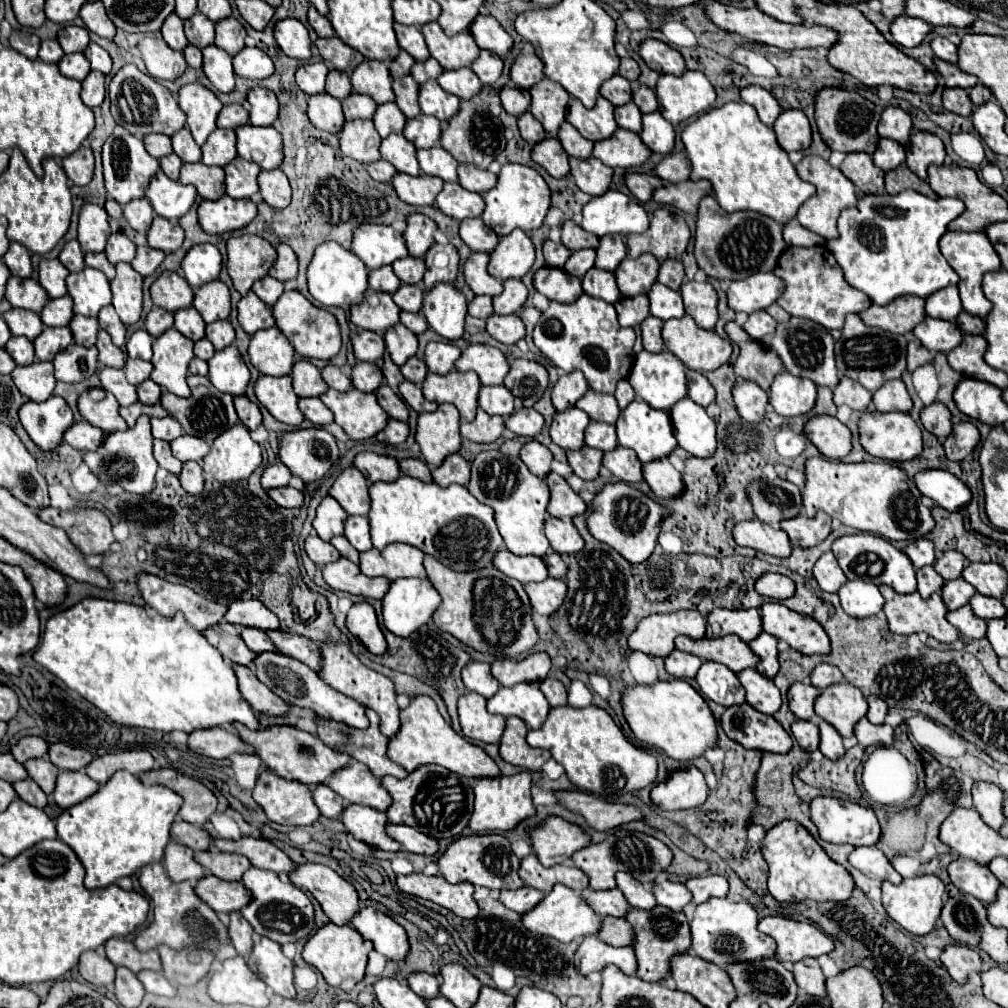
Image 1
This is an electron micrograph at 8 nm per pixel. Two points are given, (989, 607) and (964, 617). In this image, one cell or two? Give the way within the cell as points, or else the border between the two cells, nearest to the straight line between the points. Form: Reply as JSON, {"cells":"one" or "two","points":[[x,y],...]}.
{"cells":"two","points":[[968,604],[972,607],[972,610],[974,611],[974,614],[976,614],[976,616],[979,616],[980,618],[983,618],[987,621]]}

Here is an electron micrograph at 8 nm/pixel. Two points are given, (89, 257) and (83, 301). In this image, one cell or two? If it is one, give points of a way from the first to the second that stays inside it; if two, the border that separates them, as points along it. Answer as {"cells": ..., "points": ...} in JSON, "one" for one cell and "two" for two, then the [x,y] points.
{"cells":"two","points":[[85,266],[89,266],[90,268],[96,268],[96,270],[101,270],[108,277],[109,281]]}

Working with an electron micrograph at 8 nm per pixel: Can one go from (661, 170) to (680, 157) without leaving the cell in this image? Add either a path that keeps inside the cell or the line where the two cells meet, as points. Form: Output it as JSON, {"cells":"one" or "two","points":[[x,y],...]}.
{"cells":"one","points":[[670,161]]}

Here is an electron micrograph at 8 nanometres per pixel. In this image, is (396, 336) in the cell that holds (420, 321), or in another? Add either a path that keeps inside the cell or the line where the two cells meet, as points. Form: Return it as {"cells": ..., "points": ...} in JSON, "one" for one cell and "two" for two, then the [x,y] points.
{"cells":"two","points":[[400,323],[404,324],[404,326],[406,326],[408,330],[411,330],[414,334],[417,335]]}

